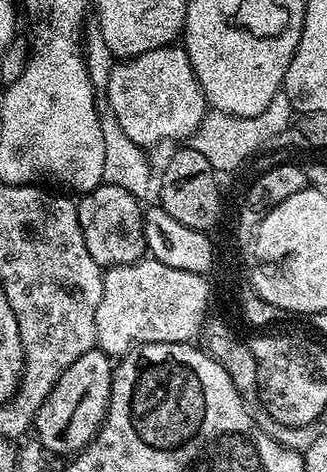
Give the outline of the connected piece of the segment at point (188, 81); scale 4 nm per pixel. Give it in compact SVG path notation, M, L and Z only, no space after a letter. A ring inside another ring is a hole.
M175 43L115 63L107 93L117 123L144 151L151 151L162 141L186 142L209 112L207 96L201 91L189 55Z

